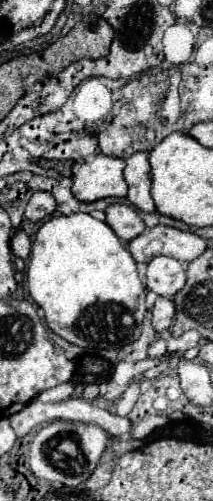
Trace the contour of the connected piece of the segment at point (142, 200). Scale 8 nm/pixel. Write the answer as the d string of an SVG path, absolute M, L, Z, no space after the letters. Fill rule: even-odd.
M146 151L134 153L132 157L128 157L126 169L124 169L124 179L130 187L128 201L144 213L154 213L156 205L154 205L154 199L150 195L152 177L150 177L150 161L148 161Z

